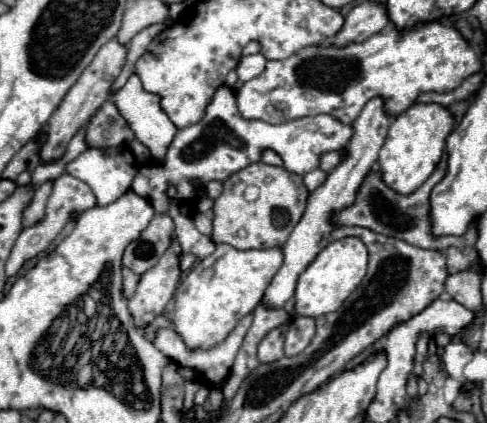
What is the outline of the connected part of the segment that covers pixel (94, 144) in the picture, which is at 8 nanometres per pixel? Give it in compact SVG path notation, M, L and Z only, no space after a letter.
M108 100L86 124L86 146L88 148L110 148L120 144L130 144L134 132L126 126L124 118L118 114L116 106Z

